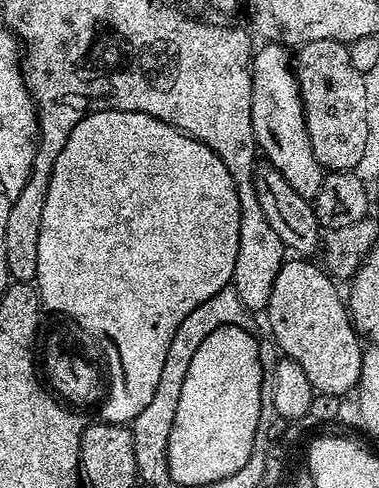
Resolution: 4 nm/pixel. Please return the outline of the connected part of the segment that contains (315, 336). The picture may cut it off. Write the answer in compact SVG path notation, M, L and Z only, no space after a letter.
M289 257L279 269L267 308L270 336L280 354L307 373L314 392L345 397L361 379L363 340L349 318L342 292L337 292L338 284L311 262L305 257Z

